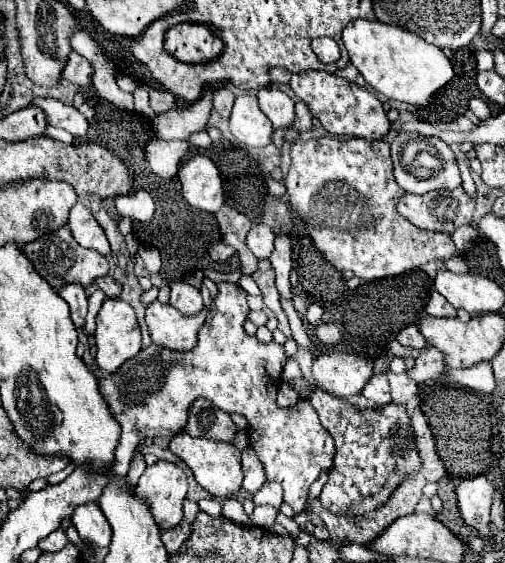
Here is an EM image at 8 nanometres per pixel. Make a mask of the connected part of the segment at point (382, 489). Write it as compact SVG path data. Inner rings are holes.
M315 390L311 406L319 414L323 428L335 440L335 458L329 480L319 496L325 510L331 514L353 514L361 516L383 506L391 492L401 484L413 470L419 470L421 460L413 442L413 428L405 408L389 404L377 410L359 412L349 402L339 400L323 390Z

